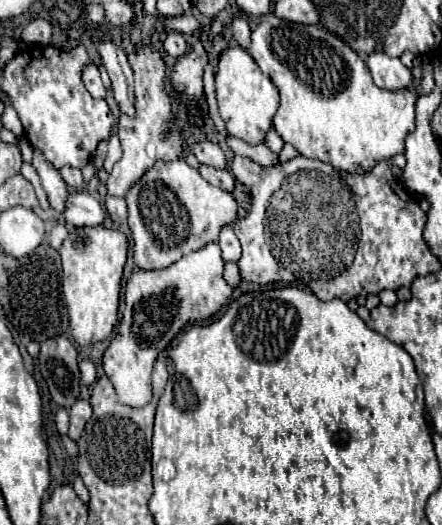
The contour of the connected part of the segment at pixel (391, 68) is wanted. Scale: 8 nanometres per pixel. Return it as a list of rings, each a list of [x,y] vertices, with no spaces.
[[[369,53],[365,57],[365,63],[373,75],[373,81],[381,89],[397,91],[411,85],[413,77],[411,71],[399,61],[399,57],[389,57],[387,53]]]

